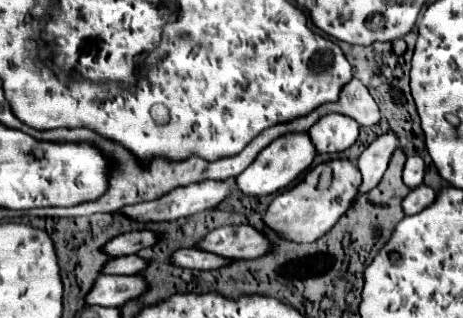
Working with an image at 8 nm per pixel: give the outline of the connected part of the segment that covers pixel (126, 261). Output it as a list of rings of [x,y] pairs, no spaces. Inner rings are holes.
[[[120,256],[106,262],[106,270],[102,274],[134,274],[138,270],[144,270],[146,262],[142,258],[134,256]]]

